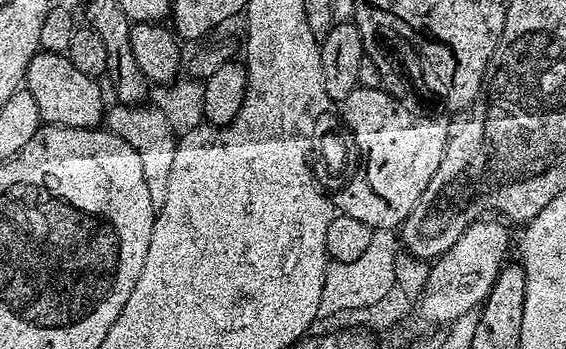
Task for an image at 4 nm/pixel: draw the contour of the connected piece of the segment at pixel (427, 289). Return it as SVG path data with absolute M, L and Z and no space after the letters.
M480 218L467 227L445 255L430 265L423 293L417 298L419 316L425 323L450 326L457 318L475 312L482 305L508 259L507 247L513 244L513 236L507 233L506 227L502 219Z

